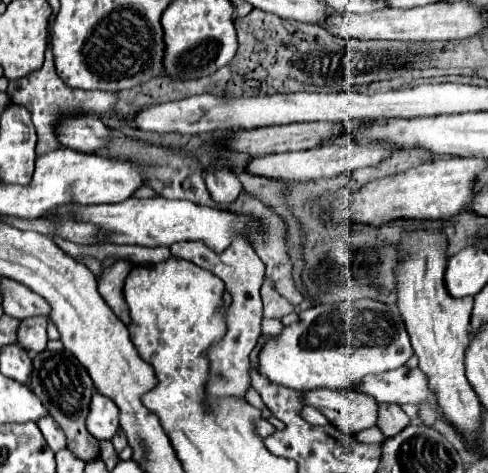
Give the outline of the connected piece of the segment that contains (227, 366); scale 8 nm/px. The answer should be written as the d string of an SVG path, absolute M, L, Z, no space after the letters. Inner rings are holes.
M236 236L232 244L224 252L214 252L212 248L206 248L200 240L190 242L178 242L170 246L172 256L184 258L214 276L218 276L226 292L232 296L232 304L226 310L226 334L222 340L214 342L208 350L208 380L206 380L206 398L246 398L246 392L250 388L250 352L256 348L260 338L260 322L262 322L262 300L260 300L260 286L264 282L264 264L252 250L246 238Z

